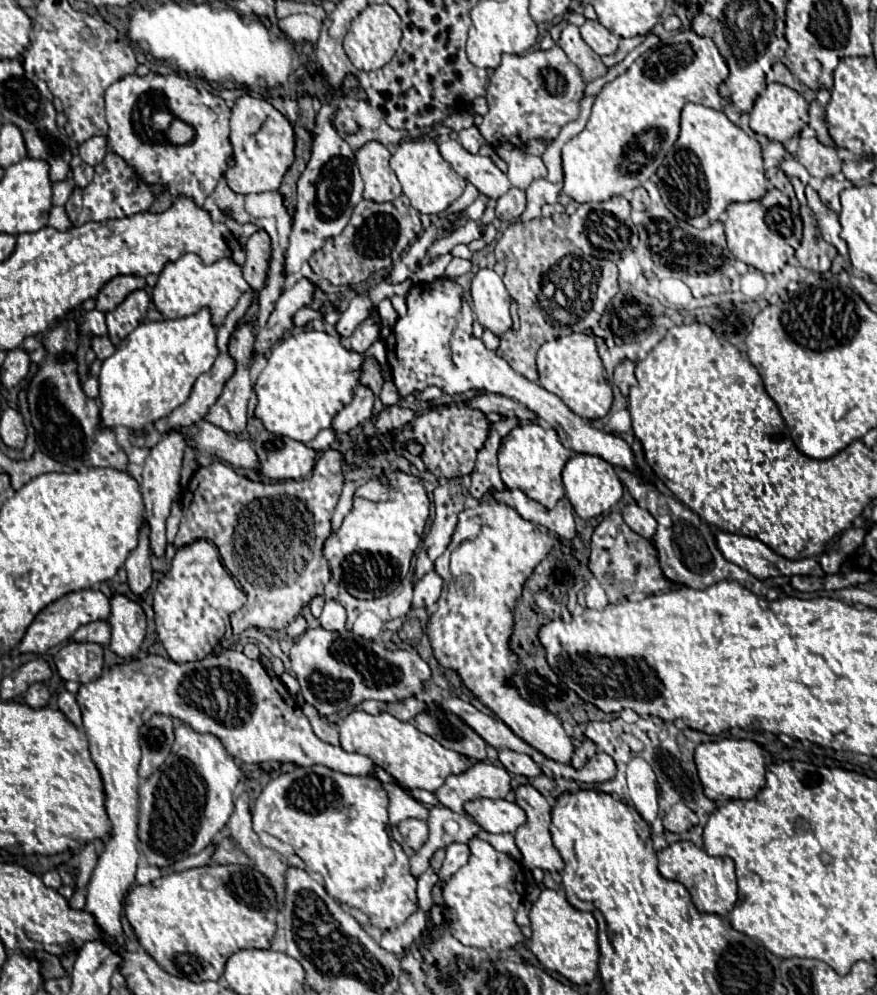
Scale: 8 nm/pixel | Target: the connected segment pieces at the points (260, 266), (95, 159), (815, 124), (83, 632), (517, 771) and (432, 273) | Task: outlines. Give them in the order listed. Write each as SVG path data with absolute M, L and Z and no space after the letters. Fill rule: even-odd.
M257 231L255 235L251 235L251 239L245 245L245 253L247 253L247 261L243 265L243 277L255 289L255 293L259 293L267 275L269 235L265 231Z
M91 137L91 139L87 139L79 147L79 157L87 165L91 165L91 167L95 167L97 163L101 163L103 157L105 157L105 137Z
M817 91L817 99L811 103L811 109L809 109L809 127L815 129L817 139L823 145L833 145L837 149L837 145L831 141L827 131L827 121L825 121L827 103L829 103L829 91Z
M101 621L83 625L75 631L71 641L77 641L77 643L89 641L89 643L99 643L99 645L107 647L109 641L111 641L111 627L109 627L109 623L101 623Z
M501 749L499 751L499 761L513 775L523 775L523 777L539 777L541 775L541 767L525 753L515 753L511 749Z
M447 253L447 255L439 257L435 263L427 265L427 267L421 267L421 269L415 273L413 281L415 281L415 283L429 283L429 281L443 279L443 277L445 277L445 267L447 267L447 263L449 263L451 259L453 259L453 257Z

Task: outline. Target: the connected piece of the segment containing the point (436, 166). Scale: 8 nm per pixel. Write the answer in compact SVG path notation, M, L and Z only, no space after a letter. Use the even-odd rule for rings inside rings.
M431 141L401 143L391 157L391 169L403 185L403 193L409 197L411 205L425 215L443 213L457 197L461 197L465 189L465 179L457 171L453 171L453 167L439 155L437 143Z

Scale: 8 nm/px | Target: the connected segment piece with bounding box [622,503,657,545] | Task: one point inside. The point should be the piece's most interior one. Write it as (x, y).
(639, 520)

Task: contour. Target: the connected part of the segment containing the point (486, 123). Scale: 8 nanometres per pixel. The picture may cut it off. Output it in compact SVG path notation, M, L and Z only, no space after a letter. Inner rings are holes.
M561 47L549 51L529 51L525 55L503 55L487 87L489 113L483 117L479 131L483 139L497 147L501 143L515 145L517 137L527 143L531 137L553 141L561 127L579 117L579 103L585 95L587 83L581 71L565 57Z

